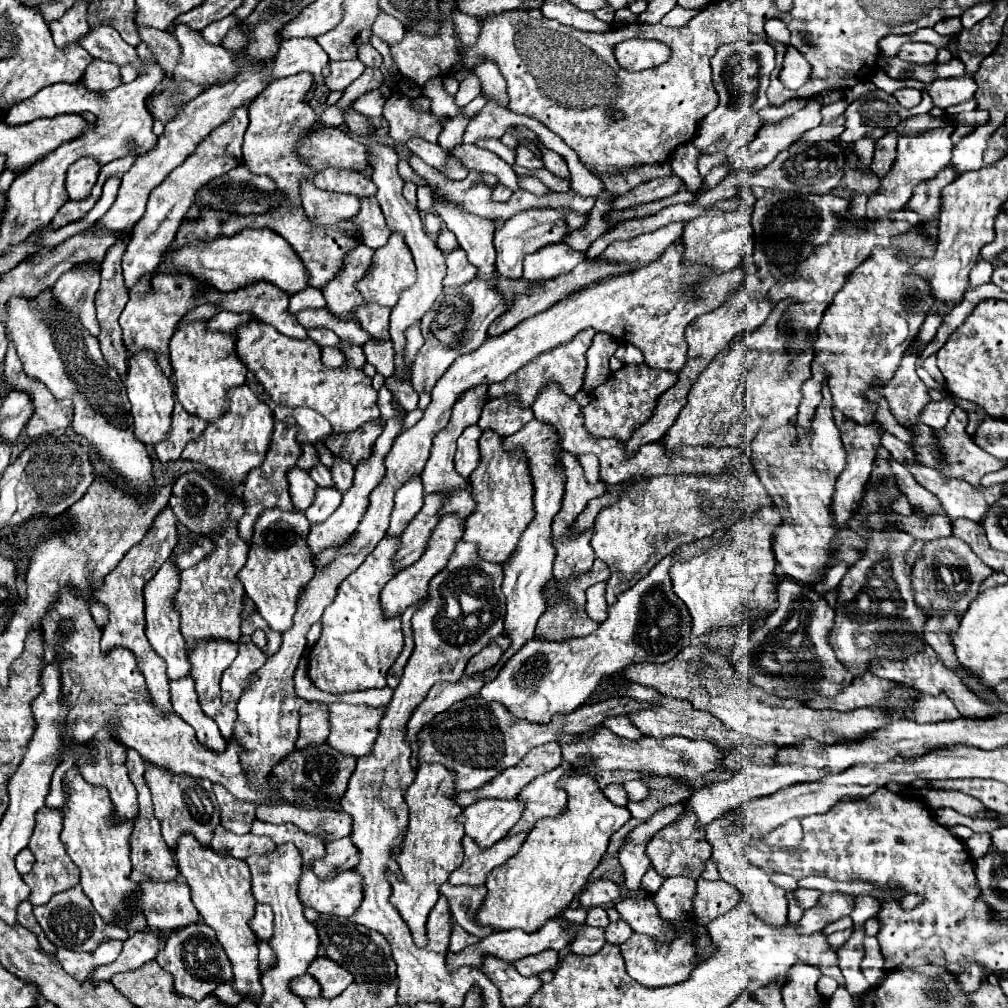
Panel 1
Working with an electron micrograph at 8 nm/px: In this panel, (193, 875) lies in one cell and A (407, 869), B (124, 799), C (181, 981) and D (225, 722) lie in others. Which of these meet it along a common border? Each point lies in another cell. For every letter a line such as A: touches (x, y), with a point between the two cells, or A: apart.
A: apart
B: apart
C: touches (220, 945)
D: apart

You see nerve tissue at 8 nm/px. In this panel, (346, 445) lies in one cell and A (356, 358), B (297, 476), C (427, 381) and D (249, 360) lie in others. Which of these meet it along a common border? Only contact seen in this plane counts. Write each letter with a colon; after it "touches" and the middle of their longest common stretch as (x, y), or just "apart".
A: apart
B: apart
C: apart
D: touches (356, 428)

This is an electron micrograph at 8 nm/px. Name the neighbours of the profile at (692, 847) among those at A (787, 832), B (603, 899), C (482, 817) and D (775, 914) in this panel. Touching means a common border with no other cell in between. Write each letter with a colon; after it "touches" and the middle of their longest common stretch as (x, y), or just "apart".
A: apart
B: apart
C: apart
D: touches (708, 843)

